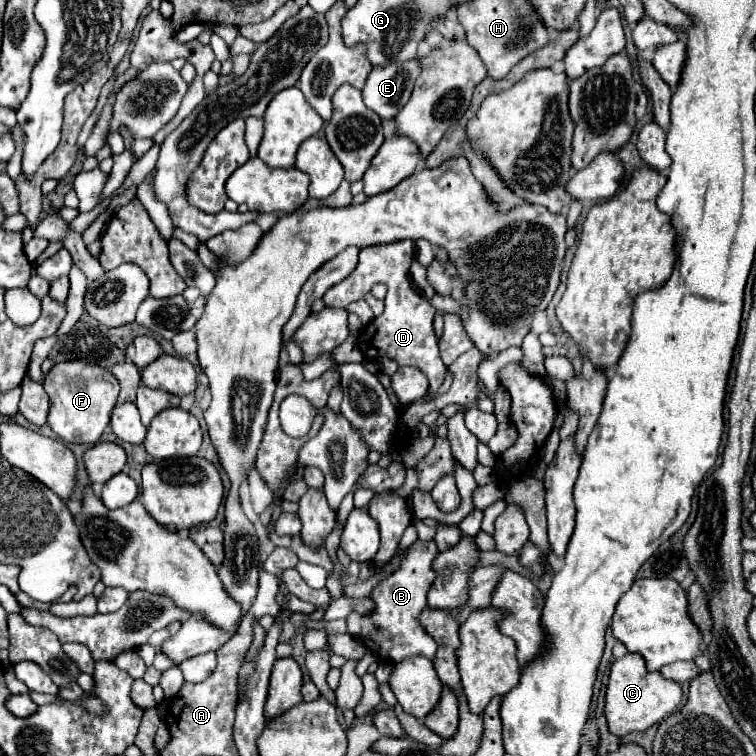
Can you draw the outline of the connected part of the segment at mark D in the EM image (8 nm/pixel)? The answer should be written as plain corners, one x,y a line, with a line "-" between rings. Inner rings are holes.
405,239
405,241
395,241
387,245
371,245
363,247
359,253
359,263
355,271
343,279
341,283
333,285
325,295
325,305
334,308
346,308
351,302
363,299
377,283
387,285
387,297
385,297
385,313
381,317
375,317
372,326
368,324
359,338
359,349
365,355
365,359
371,359
371,349
377,357
387,357
393,359
397,365
415,365
429,377
429,393
421,401
431,401
435,393
439,391
447,367
443,365
439,357
439,347
437,347
437,337
433,331
433,315
435,309
433,305
421,297
409,281
409,265
411,257
415,253
415,243
-
369,335
373,335
370,339

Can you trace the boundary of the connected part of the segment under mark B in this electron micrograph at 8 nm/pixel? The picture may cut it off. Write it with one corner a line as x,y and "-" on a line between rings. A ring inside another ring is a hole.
416,540
409,549
405,561
401,567
385,581
381,581
373,593
371,599
375,601
375,611
367,617
359,613
349,613
347,615
347,633
359,639
371,639
375,647
379,647
381,659
383,661
393,661
399,663
411,655
421,655
427,659
435,657
435,641
423,627
419,627
419,615
427,607
427,591
431,589
431,583
435,581
435,569
433,561
435,555
439,553
435,541

